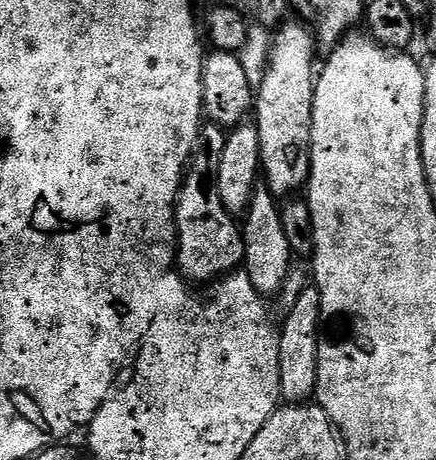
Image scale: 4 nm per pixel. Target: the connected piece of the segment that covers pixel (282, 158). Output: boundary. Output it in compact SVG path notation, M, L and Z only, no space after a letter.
M282 24L280 28L272 34L272 48L269 51L269 62L265 71L265 78L262 85L255 89L255 124L259 131L259 143L261 144L261 167L263 170L263 181L273 196L277 199L289 199L306 188L309 180L309 136L311 135L311 123L313 122L313 86L315 84L315 69L313 73L313 49L315 50L315 41L311 36L310 30L304 24L289 25Z

